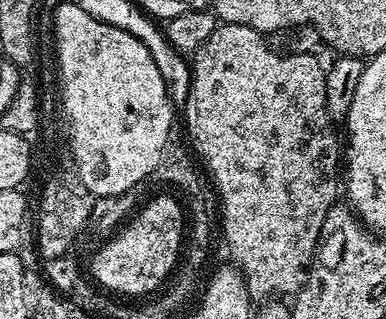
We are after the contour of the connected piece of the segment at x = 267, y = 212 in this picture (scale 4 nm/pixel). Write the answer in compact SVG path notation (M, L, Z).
M223 22L217 23L214 34L210 34L210 38L206 38L206 42L202 42L200 49L191 53L190 56L192 81L189 97L186 98L182 107L182 112L185 113L184 124L188 127L188 140L192 143L191 151L202 168L202 163L204 163L203 171L205 173L208 171L212 175L213 186L211 187L218 197L219 207L220 204L224 207L224 240L228 243L229 250L232 251L231 263L244 275L248 292L256 302L267 302L273 298L288 298L299 292L300 287L308 281L308 269L312 266L316 246L320 243L326 214L337 203L336 175L339 172L341 175L342 172L342 144L341 141L340 144L336 141L336 132L332 129L334 121L326 106L326 78L324 77L326 68L318 61L316 56L301 52L281 54L275 47L270 46L265 33L254 30L250 26Z

